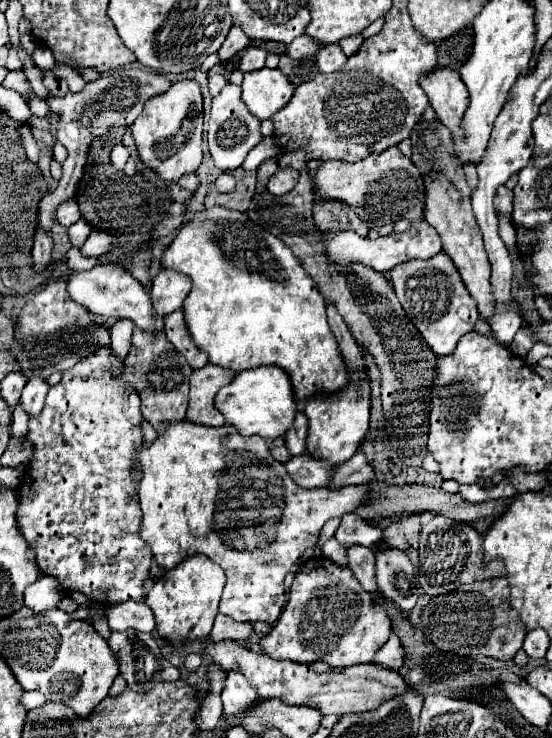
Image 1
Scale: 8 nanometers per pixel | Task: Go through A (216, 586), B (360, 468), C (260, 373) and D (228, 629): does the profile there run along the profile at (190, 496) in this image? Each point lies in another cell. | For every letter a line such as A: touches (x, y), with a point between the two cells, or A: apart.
A: touches (211, 561)
B: touches (348, 485)
C: touches (246, 435)
D: touches (234, 618)

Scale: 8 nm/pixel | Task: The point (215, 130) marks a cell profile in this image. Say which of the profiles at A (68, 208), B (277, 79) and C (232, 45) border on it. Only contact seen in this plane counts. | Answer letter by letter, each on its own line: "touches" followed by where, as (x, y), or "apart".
A: apart
B: touches (247, 106)
C: apart

